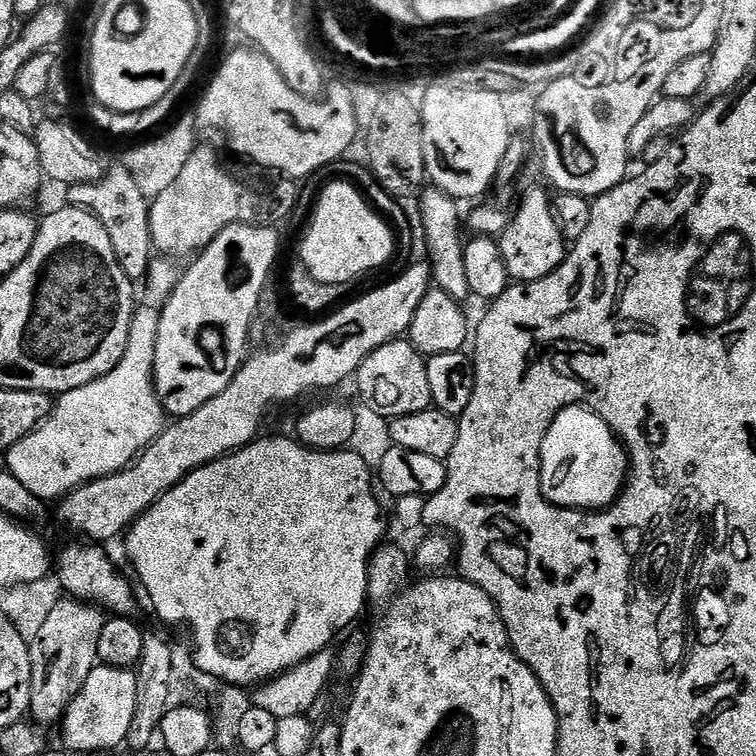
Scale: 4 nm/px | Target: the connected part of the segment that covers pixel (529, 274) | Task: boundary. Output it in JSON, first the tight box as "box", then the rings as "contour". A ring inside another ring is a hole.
{"box":[498,188,566,281],"contour":[[[532,188],[520,200],[516,213],[511,213],[507,228],[498,237],[504,265],[513,281],[546,278],[564,261],[566,241],[556,221],[553,197],[540,188]]]}

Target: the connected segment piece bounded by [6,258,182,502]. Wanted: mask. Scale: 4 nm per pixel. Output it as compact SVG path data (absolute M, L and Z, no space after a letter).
M156 258L153 259L150 270L146 277L146 285L148 284L148 304L144 304L135 309L132 313L132 325L130 326L130 334L128 335L128 345L126 346L126 354L122 354L122 362L118 362L118 366L114 366L114 370L110 370L110 374L106 374L102 378L98 378L94 382L90 382L86 386L78 386L74 390L63 393L53 403L52 413L46 417L44 421L37 426L37 428L30 434L23 436L19 442L13 446L13 448L6 453L6 464L7 471L14 474L14 478L18 478L18 482L22 482L22 486L26 486L26 490L30 490L30 494L34 494L39 500L45 502L59 501L61 498L73 492L74 489L82 487L84 484L89 484L92 480L97 480L103 476L109 476L115 472L120 472L123 468L127 468L145 448L148 447L150 442L154 442L154 438L158 438L158 434L164 431L166 427L166 413L164 407L160 405L160 399L156 393L156 387L152 378L154 376L154 346L158 342L158 322L160 321L160 307L164 301L167 300L168 296L176 288L176 283L180 281L182 272L178 267L175 268L173 261L168 258Z

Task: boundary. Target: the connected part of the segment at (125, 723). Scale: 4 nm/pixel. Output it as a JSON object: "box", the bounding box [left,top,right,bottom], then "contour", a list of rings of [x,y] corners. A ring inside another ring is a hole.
{"box":[62,666,138,752],"contour":[[[98,666],[86,678],[86,686],[70,702],[62,721],[64,744],[72,752],[108,752],[111,748],[123,745],[130,734],[130,722],[134,719],[134,702],[138,702],[138,682],[131,668],[105,668]]]}

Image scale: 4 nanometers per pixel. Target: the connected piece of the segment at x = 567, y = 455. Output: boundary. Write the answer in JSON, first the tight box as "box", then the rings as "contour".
{"box":[540,406,630,510],"contour":[[[583,406],[564,409],[554,418],[540,451],[540,485],[544,496],[560,508],[604,510],[616,503],[630,460],[615,432],[597,412]]]}

